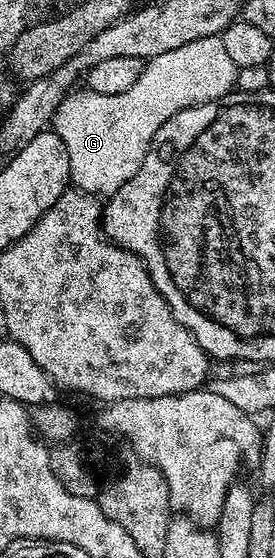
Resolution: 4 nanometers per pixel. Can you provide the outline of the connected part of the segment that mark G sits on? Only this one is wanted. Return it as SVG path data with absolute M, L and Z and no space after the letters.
M221 37L192 40L184 48L172 48L164 56L149 59L140 80L116 96L104 96L85 88L67 93L54 111L52 129L64 140L70 165L69 181L84 194L109 196L140 168L160 124L177 110L223 98L235 89L238 67L232 64Z

